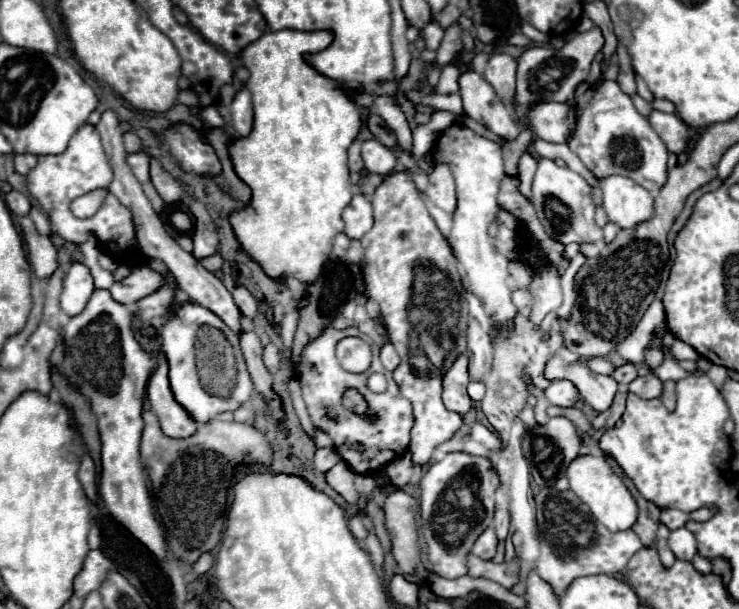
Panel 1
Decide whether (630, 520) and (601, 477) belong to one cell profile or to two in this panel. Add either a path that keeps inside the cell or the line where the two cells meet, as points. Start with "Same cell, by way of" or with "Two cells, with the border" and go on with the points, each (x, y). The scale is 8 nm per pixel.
Same cell, by way of (608, 502)

